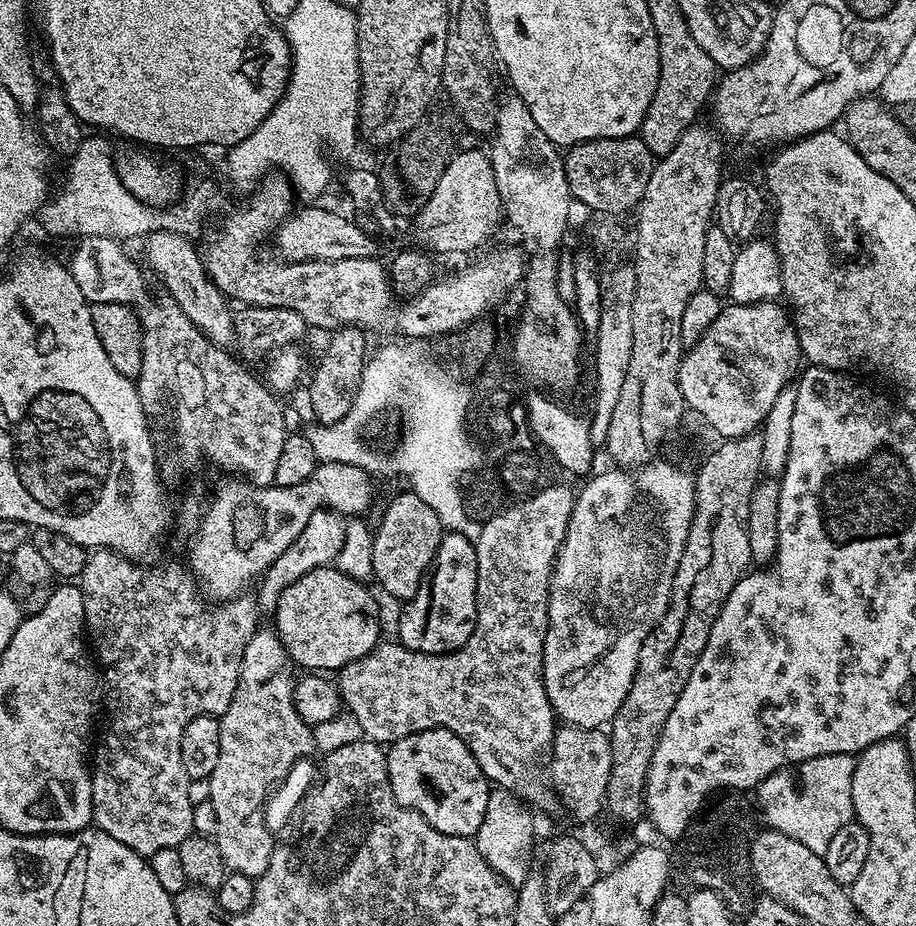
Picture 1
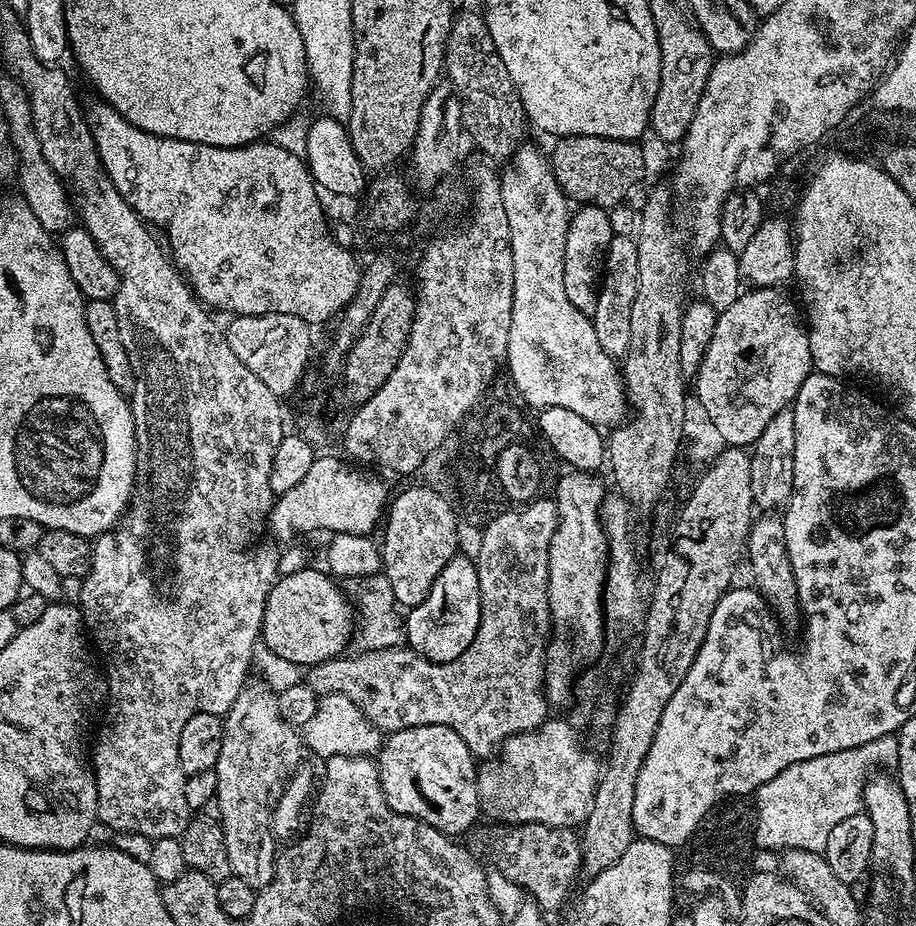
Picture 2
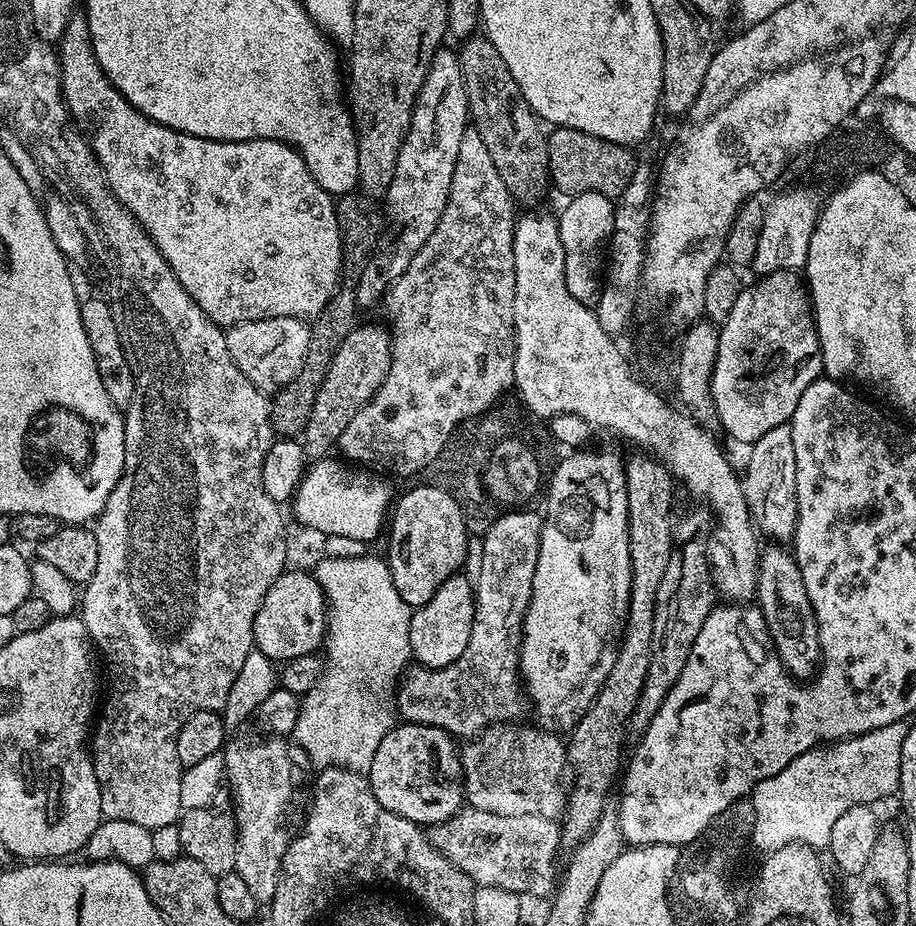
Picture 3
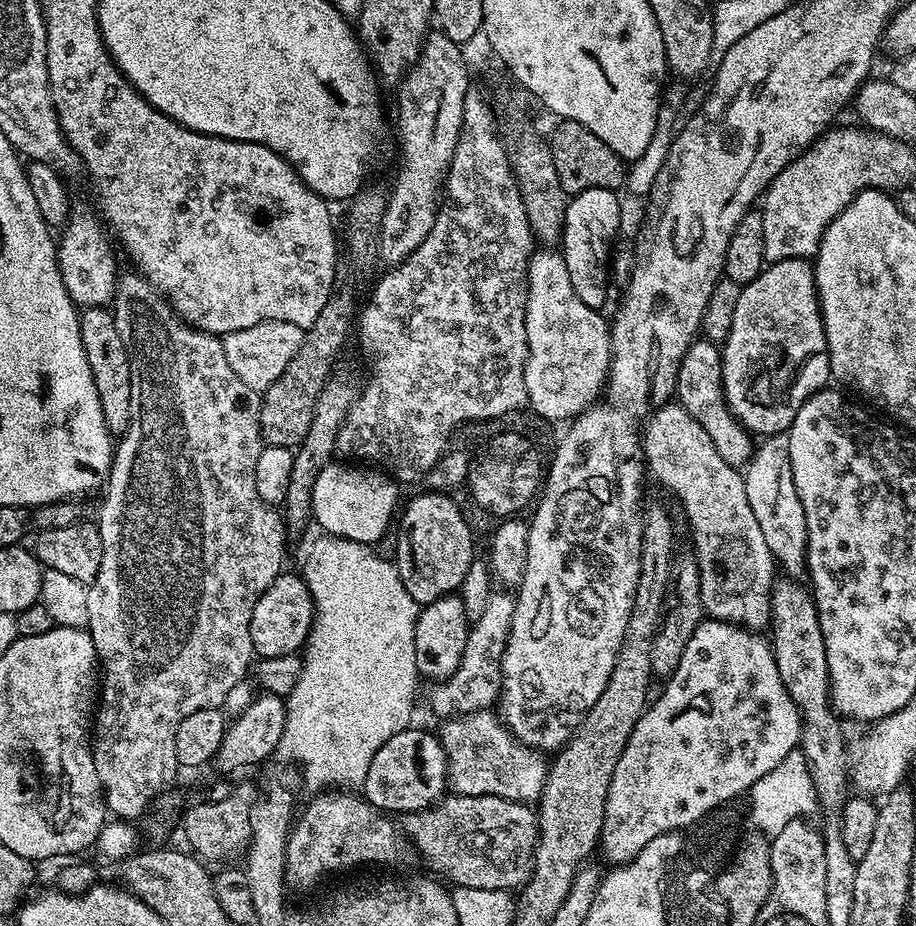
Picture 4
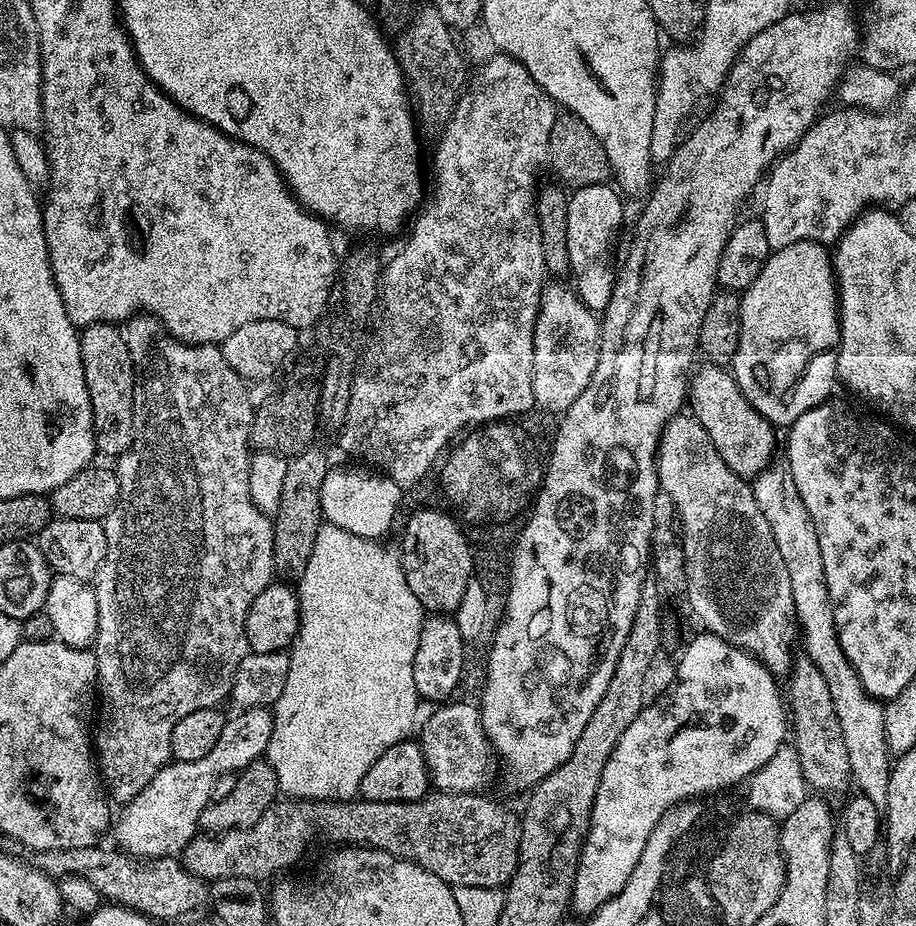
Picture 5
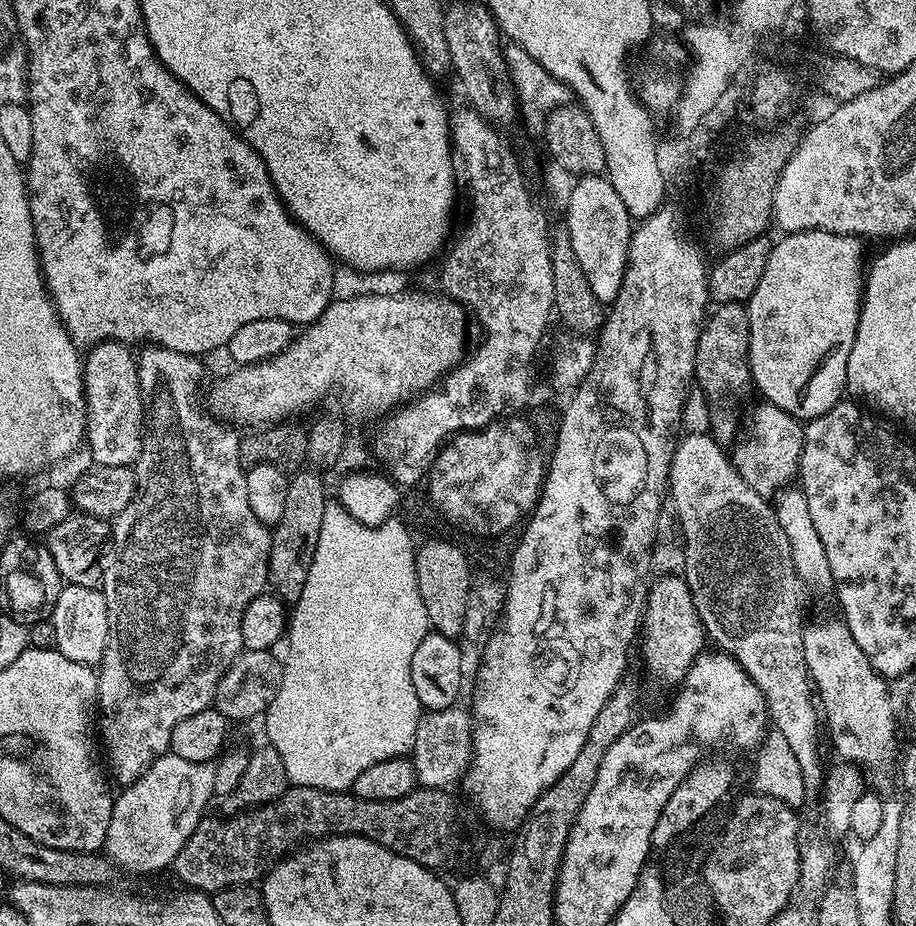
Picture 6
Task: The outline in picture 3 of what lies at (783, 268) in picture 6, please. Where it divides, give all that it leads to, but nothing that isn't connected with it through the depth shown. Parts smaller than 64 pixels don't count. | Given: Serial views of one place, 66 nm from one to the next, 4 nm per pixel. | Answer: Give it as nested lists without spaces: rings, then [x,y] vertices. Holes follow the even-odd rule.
[[[795,271],[791,272],[772,272],[768,276],[760,276],[757,284],[741,287],[738,294],[738,302],[734,302],[734,310],[730,310],[730,318],[719,325],[720,337],[718,338],[718,356],[714,362],[712,371],[712,397],[716,407],[717,421],[726,430],[727,434],[736,441],[750,446],[762,435],[791,421],[794,410],[798,406],[798,398],[802,398],[802,393],[806,391],[806,386],[810,386],[815,380],[821,379],[824,367],[822,366],[822,354],[820,353],[820,343],[816,333],[816,319],[812,316],[812,301],[808,294],[805,281],[801,279]]]

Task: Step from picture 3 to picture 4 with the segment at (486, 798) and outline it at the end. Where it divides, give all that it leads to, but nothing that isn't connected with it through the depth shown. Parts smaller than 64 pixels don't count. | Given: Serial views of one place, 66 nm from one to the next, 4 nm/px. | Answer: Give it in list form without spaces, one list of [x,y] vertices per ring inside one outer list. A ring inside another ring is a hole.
[[[495,711],[471,712],[468,716],[453,716],[445,719],[438,729],[440,745],[448,763],[448,783],[457,796],[497,796],[507,800],[518,800],[531,805],[539,801],[544,783],[548,778],[549,761],[534,748],[527,748],[509,732]]]

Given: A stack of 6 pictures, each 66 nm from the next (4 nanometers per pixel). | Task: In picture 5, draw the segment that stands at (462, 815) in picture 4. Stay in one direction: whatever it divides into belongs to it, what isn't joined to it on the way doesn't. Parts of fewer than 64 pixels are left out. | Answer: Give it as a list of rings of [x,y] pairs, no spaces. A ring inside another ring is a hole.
[[[435,790],[429,791],[427,796],[423,796],[422,798],[418,798],[414,802],[370,802],[369,800],[363,798],[353,798],[350,800],[297,800],[295,798],[280,798],[277,799],[275,804],[271,804],[267,810],[262,814],[262,818],[256,823],[254,826],[250,826],[249,828],[235,828],[234,830],[230,830],[229,832],[221,832],[219,834],[198,834],[191,840],[191,842],[184,847],[184,851],[182,853],[182,863],[184,869],[190,874],[194,874],[198,877],[199,880],[205,882],[211,882],[213,880],[221,880],[222,878],[250,878],[251,880],[258,880],[261,882],[267,881],[267,876],[275,877],[277,874],[275,872],[280,872],[283,868],[288,868],[292,863],[295,862],[296,859],[299,858],[300,855],[304,852],[304,847],[307,846],[308,843],[311,842],[315,836],[324,836],[328,835],[330,839],[333,840],[333,845],[336,846],[367,846],[370,848],[377,848],[378,850],[382,850],[383,852],[388,852],[391,856],[398,857],[399,860],[409,860],[410,862],[414,862],[418,866],[422,866],[422,870],[430,870],[430,874],[438,874],[438,878],[442,878],[442,882],[446,882],[447,884],[452,885],[453,889],[462,887],[462,886],[474,886],[474,887],[488,887],[488,888],[496,888],[503,889],[505,885],[507,885],[508,881],[512,879],[512,875],[516,873],[516,867],[518,866],[518,850],[520,849],[520,822],[517,816],[517,813],[512,813],[510,809],[503,808],[500,804],[495,804],[494,801],[491,800],[490,797],[484,796],[485,794],[477,794],[474,792],[437,792]]]

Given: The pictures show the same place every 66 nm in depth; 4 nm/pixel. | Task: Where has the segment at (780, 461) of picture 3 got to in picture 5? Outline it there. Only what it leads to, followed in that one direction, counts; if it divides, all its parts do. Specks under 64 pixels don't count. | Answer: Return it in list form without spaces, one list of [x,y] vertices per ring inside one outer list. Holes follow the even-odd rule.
[[[773,463],[761,471],[752,482],[755,501],[758,508],[762,510],[763,517],[766,518],[772,535],[774,536],[775,546],[778,547],[778,554],[782,557],[782,562],[786,565],[786,572],[790,577],[791,593],[794,597],[796,614],[796,624],[800,631],[803,651],[809,656],[812,662],[821,670],[823,677],[826,678],[827,686],[830,688],[831,698],[834,699],[835,714],[838,715],[839,726],[842,729],[843,742],[846,745],[847,757],[850,758],[850,768],[853,783],[856,784],[861,795],[866,796],[870,802],[874,803],[881,812],[886,808],[887,787],[889,785],[889,774],[891,772],[892,754],[888,749],[885,738],[885,714],[884,706],[881,701],[876,701],[865,690],[858,678],[856,671],[845,658],[844,651],[838,642],[836,623],[833,618],[832,603],[829,602],[829,591],[825,584],[825,570],[822,565],[822,552],[818,545],[818,534],[814,528],[813,520],[806,510],[805,503],[802,502],[801,494],[794,485],[793,474],[787,465]]]

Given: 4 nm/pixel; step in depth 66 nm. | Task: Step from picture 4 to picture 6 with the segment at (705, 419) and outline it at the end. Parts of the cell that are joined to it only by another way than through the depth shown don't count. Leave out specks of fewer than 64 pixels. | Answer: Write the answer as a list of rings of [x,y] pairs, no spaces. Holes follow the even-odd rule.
[[[767,402],[760,404],[750,416],[750,433],[733,445],[730,459],[739,476],[755,493],[770,498],[777,490],[786,488],[799,473],[804,427],[799,419],[780,407]]]

